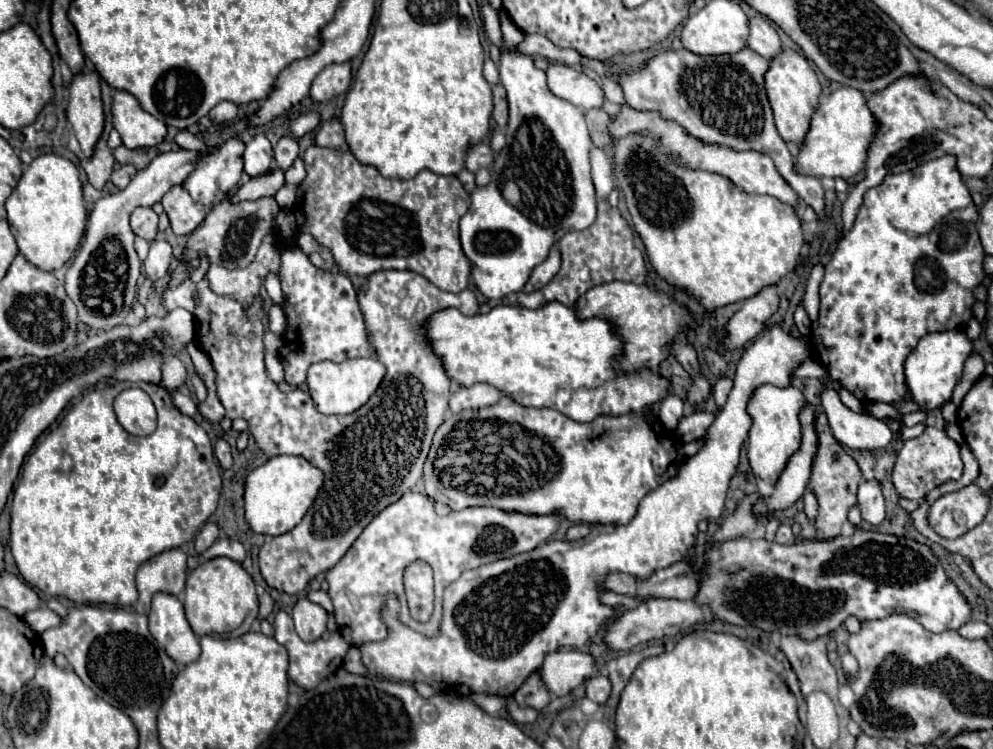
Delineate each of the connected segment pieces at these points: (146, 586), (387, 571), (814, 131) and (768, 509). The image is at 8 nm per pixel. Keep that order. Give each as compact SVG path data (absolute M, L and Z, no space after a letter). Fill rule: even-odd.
M180 548L166 550L150 558L136 572L136 588L140 592L136 612L148 614L150 600L156 592L178 596L184 590L184 582L186 582L186 554Z
M408 492L404 494L400 500L396 500L392 506L388 506L388 510L382 510L360 534L360 538L350 546L348 554L344 554L344 558L326 572L326 580L330 584L328 596L334 602L334 616L338 622L338 630L340 634L346 638L346 642L350 646L362 646L366 642L380 642L382 640L382 622L380 622L380 600L388 594L394 592L402 604L400 610L400 620L402 624L410 626L412 630L424 634L426 638L434 638L438 634L440 628L440 618L442 618L442 592L448 584L452 584L456 578L460 578L460 574L464 570L472 570L478 568L482 564L500 560L500 558L512 558L520 552L528 552L534 550L536 546L540 546L542 542L546 542L558 528L560 516L552 514L552 516L524 516L524 514L516 514L516 512L504 512L498 508L464 508L460 512L452 512L450 516L438 516L434 512L434 502L426 496L426 494L418 494L418 492ZM414 560L424 560L436 578L436 610L432 614L430 624L420 624L416 620L410 620L408 616L408 606L406 606L406 596L404 596L404 584L402 584L402 574L406 570L408 564L412 564Z
M842 86L836 92L832 92L814 112L810 130L796 160L796 170L800 174L848 180L866 166L866 152L876 134L878 122L870 112L864 94L856 88Z
M806 406L800 412L802 422L802 446L800 450L790 458L786 470L778 478L774 486L774 494L768 498L762 498L754 508L758 514L768 516L774 510L790 508L798 498L802 498L812 470L812 458L816 452L816 432L814 432L814 408Z

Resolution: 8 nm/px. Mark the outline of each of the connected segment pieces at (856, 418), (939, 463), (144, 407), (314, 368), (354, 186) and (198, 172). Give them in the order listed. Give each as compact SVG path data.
M830 388L822 392L822 408L828 416L834 438L848 448L882 450L892 440L892 430L882 420L852 412Z
M928 426L918 438L910 438L904 442L892 472L892 480L898 494L908 500L918 500L926 496L930 490L934 490L936 486L948 480L958 480L960 476L962 476L960 446L952 438L948 438L944 430L938 430L934 426Z
M126 388L114 398L114 412L126 432L148 436L156 430L156 408L140 388Z
M354 358L344 360L340 364L318 362L308 368L306 384L316 408L322 414L352 414L368 402L368 398L376 392L378 384L382 382L384 374L384 364L378 358Z
M310 146L304 154L304 162L308 176L298 188L300 202L294 206L294 216L304 232L332 250L342 272L370 276L380 270L412 270L446 292L462 292L468 286L470 262L460 248L458 222L470 208L470 196L456 176L446 178L424 170L412 180L390 180L374 166L360 164L352 152L320 146Z
M240 138L226 140L220 144L218 151L200 159L196 168L192 170L192 174L188 174L188 178L184 180L184 188L190 192L190 196L196 202L204 204L206 208L222 202L224 198L232 196L238 190L238 184L240 184L240 178L242 178L242 172L244 172L242 154L244 154L244 142Z

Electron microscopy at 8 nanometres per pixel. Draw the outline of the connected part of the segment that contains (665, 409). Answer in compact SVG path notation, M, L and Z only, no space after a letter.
M670 394L666 400L662 400L660 406L660 422L664 424L664 428L668 430L676 430L678 420L682 418L682 400L674 394Z

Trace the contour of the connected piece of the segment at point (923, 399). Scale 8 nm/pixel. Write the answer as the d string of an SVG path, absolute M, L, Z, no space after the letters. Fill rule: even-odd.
M946 330L934 332L920 338L914 352L906 358L906 384L910 388L910 396L920 404L922 410L934 410L946 404L952 398L952 390L962 376L962 368L966 358L972 354L974 344L962 330Z

